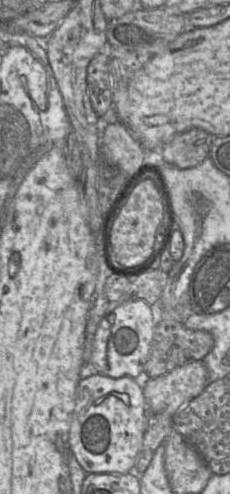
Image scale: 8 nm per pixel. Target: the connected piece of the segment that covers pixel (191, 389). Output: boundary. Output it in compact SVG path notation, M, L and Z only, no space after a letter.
M192 361L158 377L144 377L142 389L149 412L175 415L209 384L203 361Z

